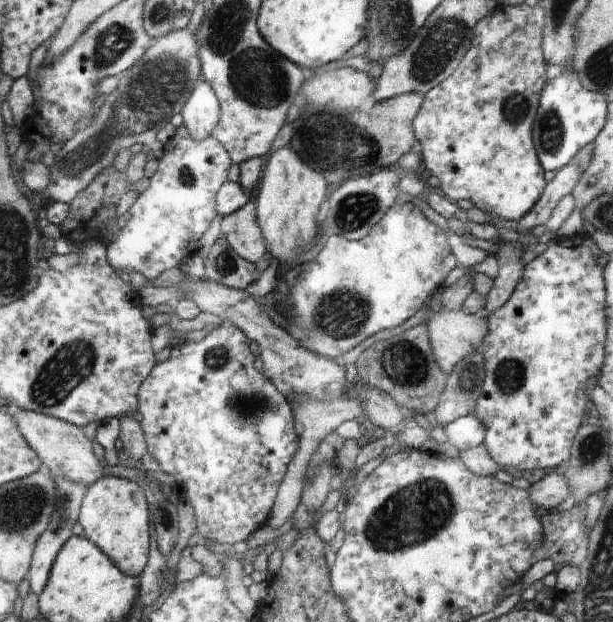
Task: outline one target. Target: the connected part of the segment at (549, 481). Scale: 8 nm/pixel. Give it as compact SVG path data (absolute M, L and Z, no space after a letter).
M561 469L548 472L527 490L535 505L545 507L549 511L555 510L559 503L568 499L570 487Z

